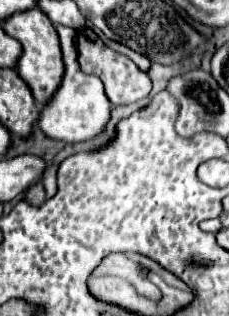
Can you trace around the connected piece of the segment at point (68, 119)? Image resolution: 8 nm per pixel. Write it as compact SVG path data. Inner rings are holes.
M57 26L59 42L61 42L61 52L63 52L63 64L65 64L65 74L61 80L61 86L55 90L55 96L41 108L37 126L45 132L45 136L61 142L83 142L95 138L107 124L109 120L109 110L111 102L105 96L103 82L97 76L89 76L81 72L77 64L77 48L75 48L75 30L67 26Z

